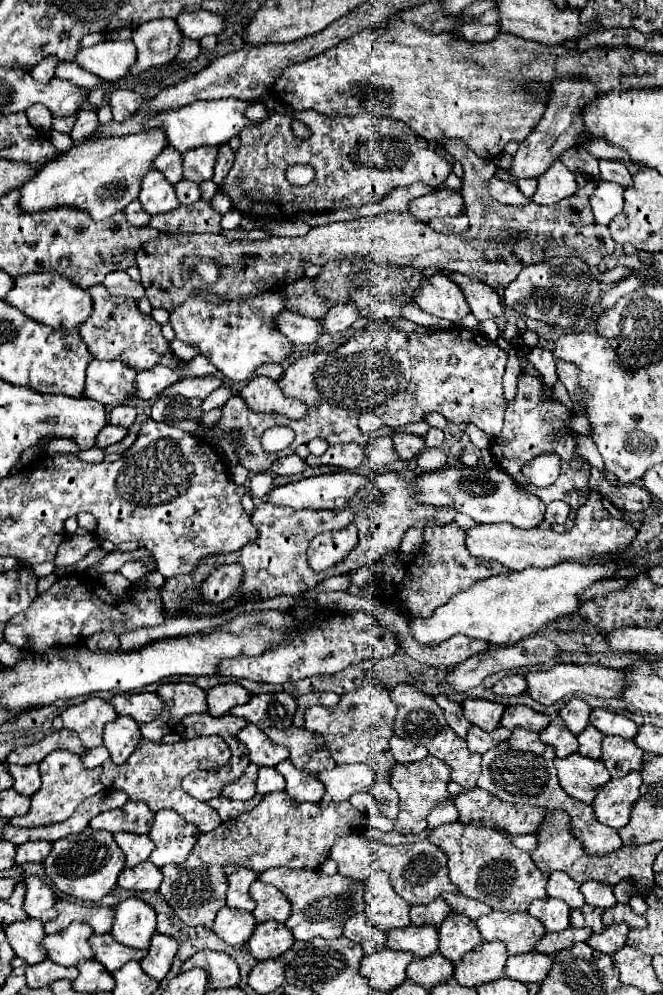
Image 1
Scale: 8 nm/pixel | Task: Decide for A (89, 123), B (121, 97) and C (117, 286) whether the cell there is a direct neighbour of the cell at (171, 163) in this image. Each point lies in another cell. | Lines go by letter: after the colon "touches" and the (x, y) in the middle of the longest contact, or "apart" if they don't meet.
A: apart
B: apart
C: apart

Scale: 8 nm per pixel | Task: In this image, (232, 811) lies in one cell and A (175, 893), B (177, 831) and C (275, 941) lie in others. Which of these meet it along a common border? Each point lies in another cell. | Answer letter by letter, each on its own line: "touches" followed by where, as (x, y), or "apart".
A: touches (241, 813)
B: apart
C: apart

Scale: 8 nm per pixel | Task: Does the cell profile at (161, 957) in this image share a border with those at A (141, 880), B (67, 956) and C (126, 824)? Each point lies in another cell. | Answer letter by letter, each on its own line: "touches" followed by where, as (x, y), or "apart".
A: apart
B: apart
C: apart

